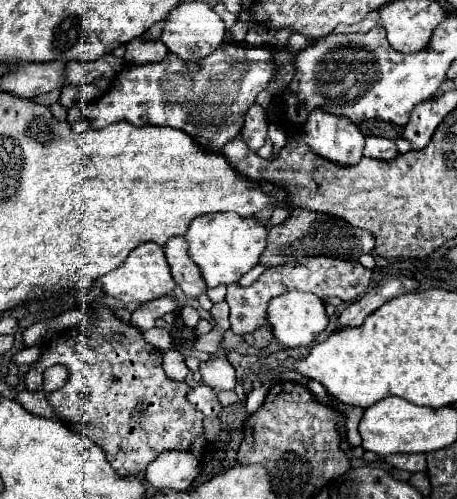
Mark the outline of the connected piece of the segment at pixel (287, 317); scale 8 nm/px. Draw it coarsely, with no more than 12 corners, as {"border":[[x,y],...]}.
{"border":[[287,291],[269,303],[283,347],[311,345],[327,327],[325,303]]}

